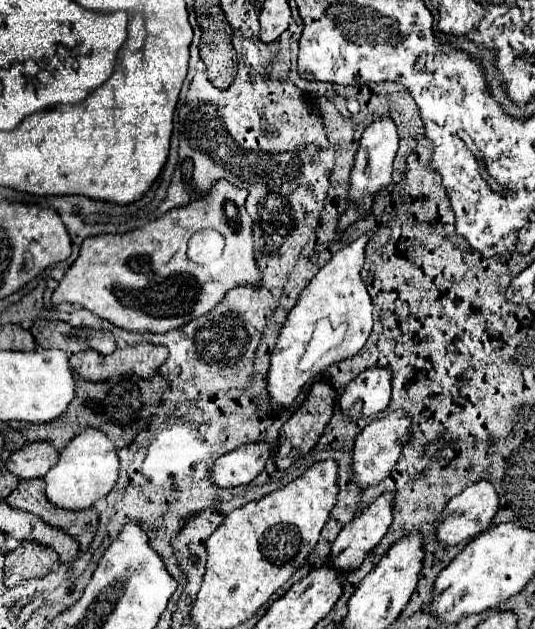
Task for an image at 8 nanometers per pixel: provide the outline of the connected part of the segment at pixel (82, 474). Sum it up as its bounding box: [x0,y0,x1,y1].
[44,428,118,510]

